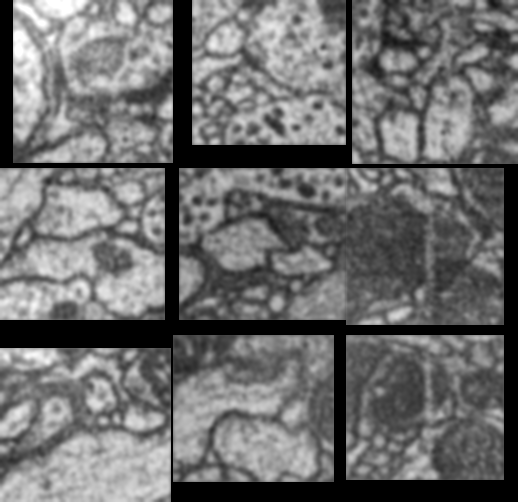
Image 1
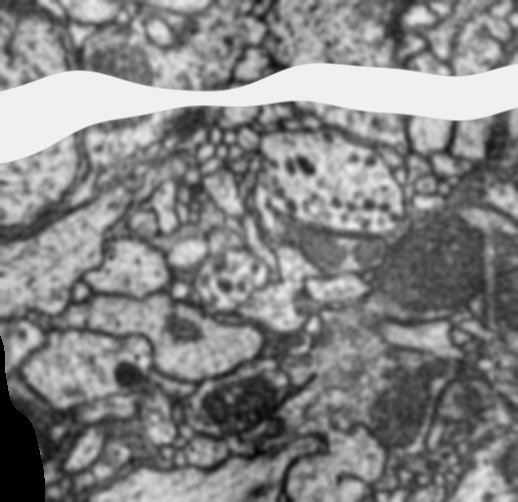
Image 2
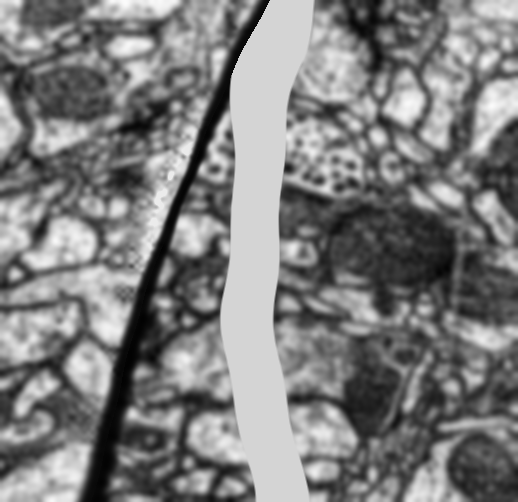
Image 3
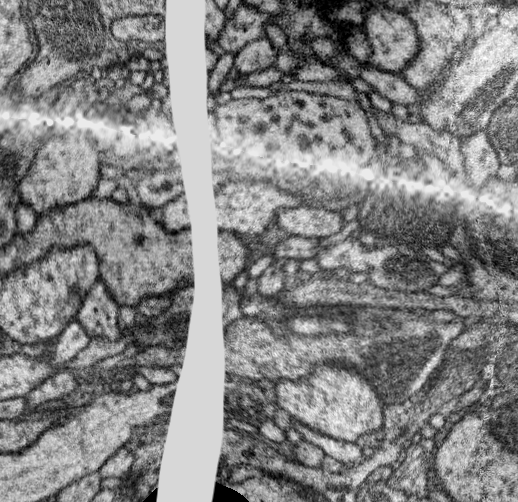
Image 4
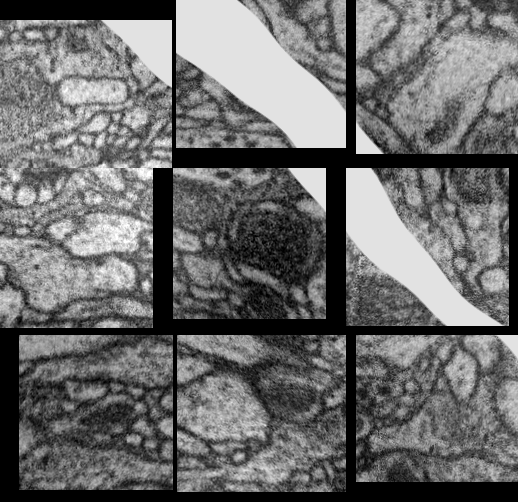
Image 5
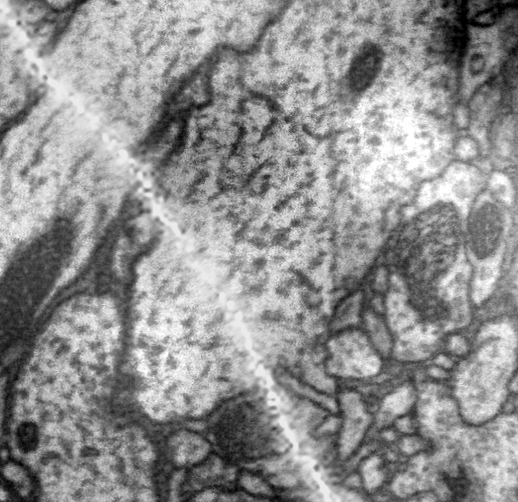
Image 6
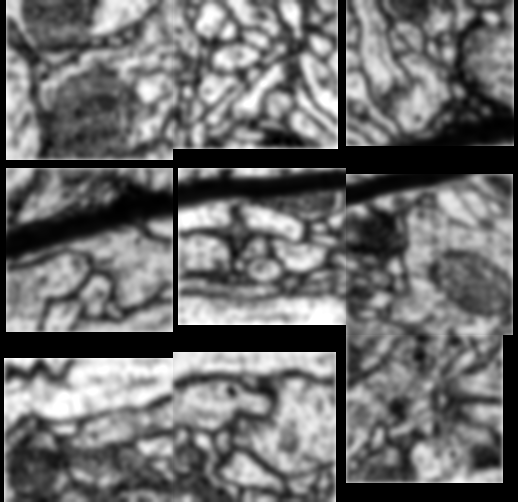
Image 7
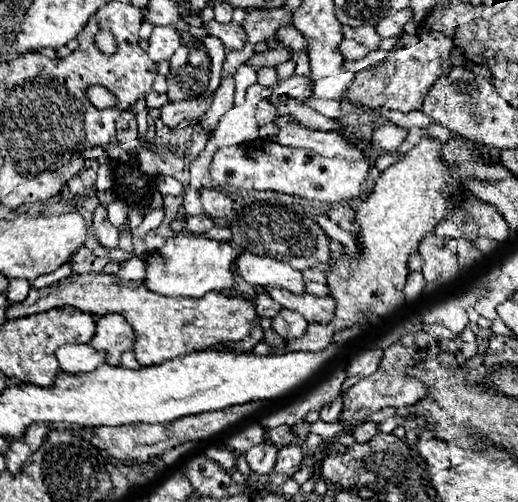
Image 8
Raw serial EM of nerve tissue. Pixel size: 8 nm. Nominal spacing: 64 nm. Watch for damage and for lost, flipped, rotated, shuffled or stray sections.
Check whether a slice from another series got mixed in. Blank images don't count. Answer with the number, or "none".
6

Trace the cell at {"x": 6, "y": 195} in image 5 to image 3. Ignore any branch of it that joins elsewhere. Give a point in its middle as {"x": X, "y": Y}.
{"x": 96, "y": 206}

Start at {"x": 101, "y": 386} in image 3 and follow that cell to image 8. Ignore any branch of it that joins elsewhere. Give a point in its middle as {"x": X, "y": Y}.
{"x": 115, "y": 336}

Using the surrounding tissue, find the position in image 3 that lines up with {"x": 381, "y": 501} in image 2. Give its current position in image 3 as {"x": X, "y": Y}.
{"x": 354, "y": 487}

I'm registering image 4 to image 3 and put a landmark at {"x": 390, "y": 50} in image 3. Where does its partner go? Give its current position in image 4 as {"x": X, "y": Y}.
{"x": 369, "y": 7}

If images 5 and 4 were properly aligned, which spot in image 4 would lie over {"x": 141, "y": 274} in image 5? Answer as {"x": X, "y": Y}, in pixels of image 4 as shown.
{"x": 257, "y": 255}

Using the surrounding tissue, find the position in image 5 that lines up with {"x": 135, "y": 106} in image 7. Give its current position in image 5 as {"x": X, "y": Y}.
{"x": 57, "y": 104}

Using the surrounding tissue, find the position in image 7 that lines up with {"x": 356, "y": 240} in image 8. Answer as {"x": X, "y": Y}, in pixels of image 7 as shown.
{"x": 355, "y": 212}

